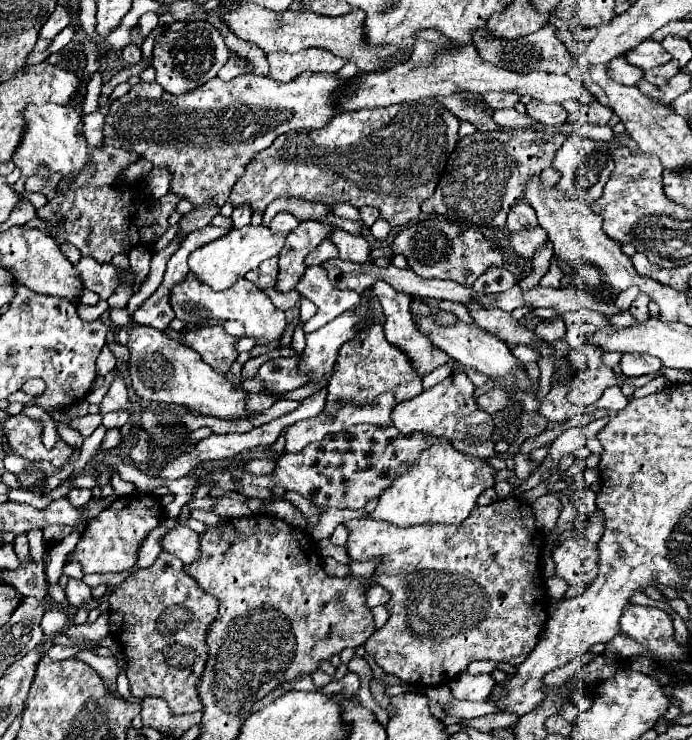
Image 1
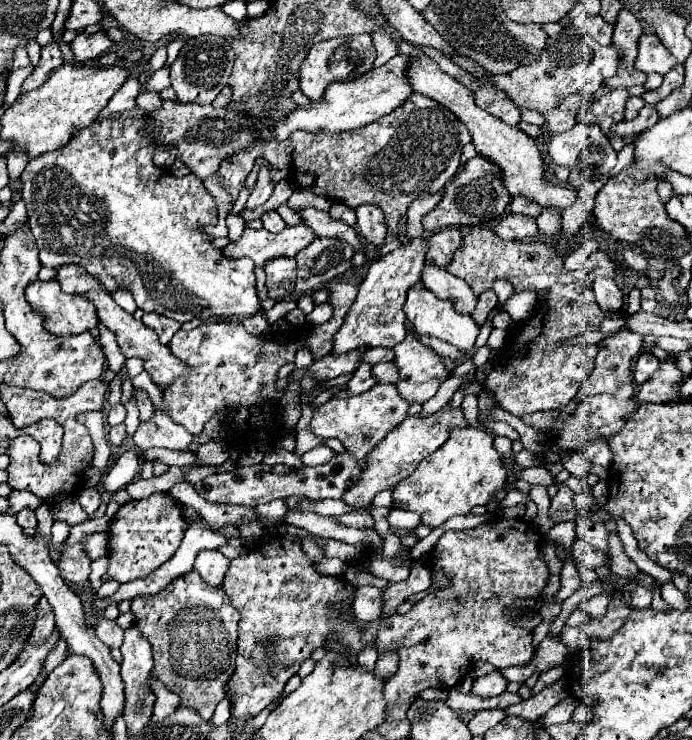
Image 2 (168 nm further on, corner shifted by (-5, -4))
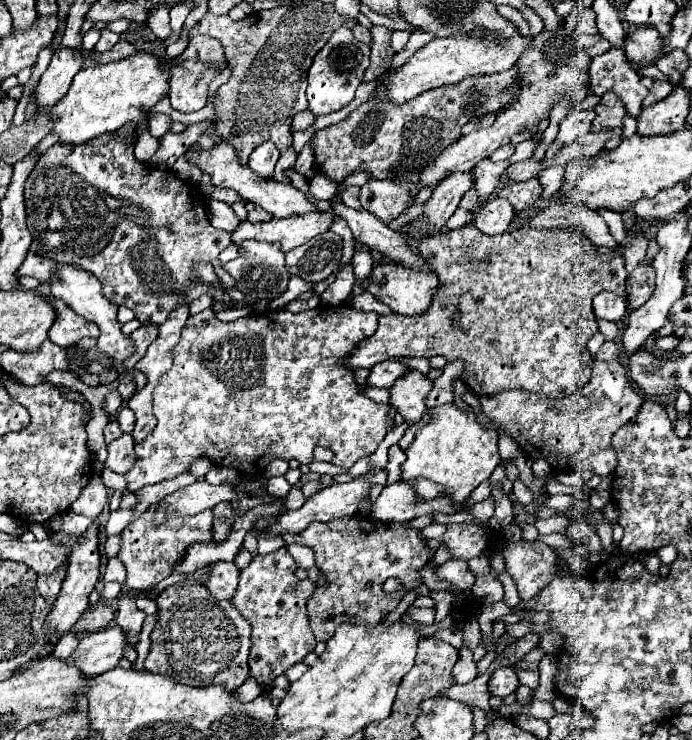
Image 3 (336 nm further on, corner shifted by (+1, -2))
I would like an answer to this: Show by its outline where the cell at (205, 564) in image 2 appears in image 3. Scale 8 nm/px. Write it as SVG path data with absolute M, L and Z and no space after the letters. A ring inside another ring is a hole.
M216 561L208 565L206 575L206 587L216 599L230 599L234 595L234 589L238 585L238 567L228 561Z

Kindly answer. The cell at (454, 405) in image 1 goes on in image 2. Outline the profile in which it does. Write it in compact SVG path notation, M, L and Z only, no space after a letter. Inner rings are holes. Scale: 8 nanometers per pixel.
M446 405L444 409L440 409L438 413L426 417L426 419L422 419L420 415L408 417L402 425L398 425L394 431L390 431L388 437L384 441L380 441L380 445L376 445L376 449L372 449L372 453L368 453L366 469L360 473L356 483L352 483L344 491L342 501L354 509L370 507L376 493L394 487L400 479L408 477L424 457L434 453L448 439L452 427L466 427L466 425L468 423L462 415L462 409L450 409L450 405Z

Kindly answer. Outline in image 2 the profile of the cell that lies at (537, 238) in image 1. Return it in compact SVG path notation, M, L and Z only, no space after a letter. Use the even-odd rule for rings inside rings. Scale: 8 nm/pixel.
M506 213L504 217L500 217L494 223L494 233L502 239L510 239L510 241L524 241L530 237L538 235L538 227L536 221L532 217L524 217L524 215L514 215L514 213Z

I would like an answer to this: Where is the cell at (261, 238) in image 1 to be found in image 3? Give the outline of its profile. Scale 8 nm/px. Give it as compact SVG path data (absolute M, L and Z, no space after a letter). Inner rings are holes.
M320 213L320 215L298 215L298 217L286 217L286 219L272 219L270 223L240 223L234 233L232 241L242 243L246 239L256 239L256 241L270 241L270 243L280 243L280 251L290 251L318 233L324 233L330 229L332 215L330 213Z

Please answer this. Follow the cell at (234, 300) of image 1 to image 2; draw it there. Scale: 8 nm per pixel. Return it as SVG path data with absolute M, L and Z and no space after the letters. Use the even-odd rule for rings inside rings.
M134 107L130 111L112 113L108 117L102 117L98 121L94 121L94 125L74 133L74 137L70 139L70 143L66 147L62 147L58 151L52 151L52 153L44 153L42 157L36 157L26 165L26 169L22 171L22 187L24 187L22 197L24 197L26 209L28 209L28 225L34 233L36 245L40 249L42 265L44 267L58 267L58 265L68 265L68 263L80 263L80 265L84 265L84 269L92 277L96 277L104 285L104 289L108 293L114 293L118 289L126 289L126 291L132 293L138 309L142 309L146 313L164 315L164 317L174 319L178 323L190 321L194 317L202 319L202 321L208 321L210 317L238 317L238 319L244 319L244 317L252 317L252 315L260 313L262 309L258 305L252 261L248 261L248 257L242 257L242 259L224 257L224 253L212 245L212 235L202 231L206 225L216 225L216 221L218 221L218 213L216 213L212 195L204 189L202 181L196 175L174 177L172 173L166 173L166 171L158 169L152 163L154 147L156 147L156 143L150 139L148 127L146 127L146 111Z

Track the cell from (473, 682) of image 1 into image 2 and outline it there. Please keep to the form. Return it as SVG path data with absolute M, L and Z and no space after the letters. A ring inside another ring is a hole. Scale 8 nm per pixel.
M494 671L494 673L490 673L486 677L478 677L474 681L472 693L482 695L482 697L496 697L496 695L504 693L506 687L508 687L508 681L502 677L502 673L500 671Z

